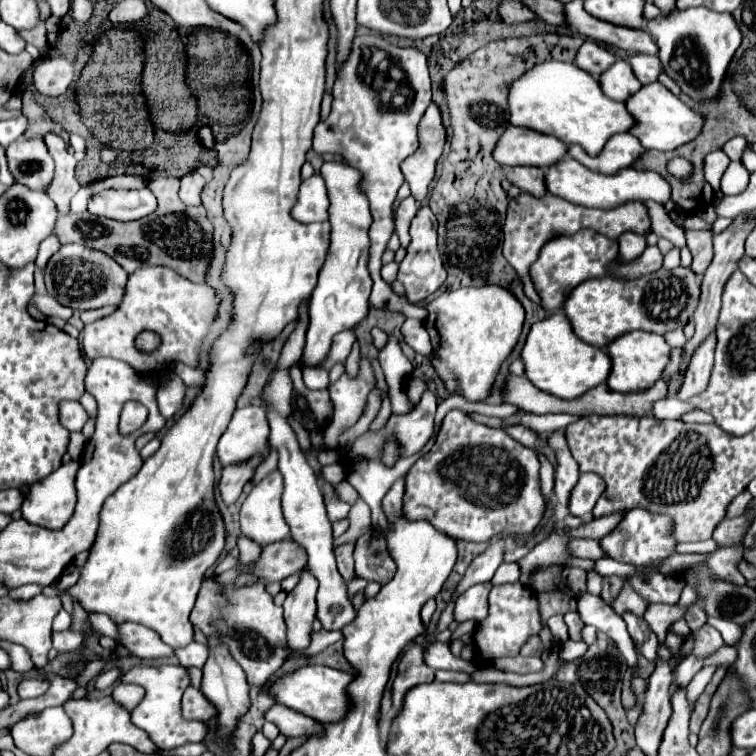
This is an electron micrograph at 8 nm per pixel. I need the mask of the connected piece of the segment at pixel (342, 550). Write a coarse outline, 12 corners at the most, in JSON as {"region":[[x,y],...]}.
{"region":[[340,545],[334,552],[338,571],[354,579],[354,545]]}

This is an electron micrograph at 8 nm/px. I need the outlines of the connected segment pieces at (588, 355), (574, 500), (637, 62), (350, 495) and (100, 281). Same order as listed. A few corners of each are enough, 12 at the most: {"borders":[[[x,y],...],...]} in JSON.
{"borders":[[[558,311],[532,325],[526,377],[560,399],[604,383],[606,349]],[[580,473],[570,493],[570,515],[588,517],[604,481]],[[632,55],[628,61],[642,83],[658,81],[658,55]],[[346,479],[334,483],[334,493],[348,505],[356,503],[358,493]],[[72,243],[44,271],[48,293],[76,311],[118,307],[128,273]]]}

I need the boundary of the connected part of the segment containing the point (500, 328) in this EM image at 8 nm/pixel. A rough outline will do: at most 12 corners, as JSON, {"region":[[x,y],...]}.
{"region":[[504,287],[424,307],[446,391],[488,399],[522,333]]}

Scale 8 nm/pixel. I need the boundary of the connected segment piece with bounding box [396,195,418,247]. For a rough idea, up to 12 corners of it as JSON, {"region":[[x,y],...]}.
{"region":[[410,195],[398,207],[396,233],[402,247],[410,243],[408,227],[418,211]]}

